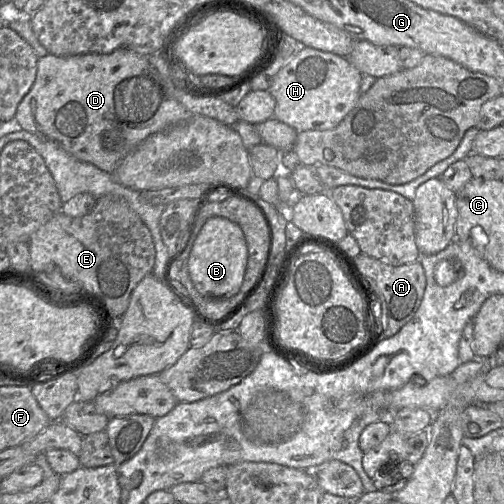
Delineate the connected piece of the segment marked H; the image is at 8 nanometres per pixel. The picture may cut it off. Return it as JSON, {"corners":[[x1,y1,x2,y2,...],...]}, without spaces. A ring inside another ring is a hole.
{"corners":[[305,47,279,70,268,89,276,102,274,118,294,128,297,132,333,129,356,106,362,95,360,91,362,77,361,72,346,57]]}

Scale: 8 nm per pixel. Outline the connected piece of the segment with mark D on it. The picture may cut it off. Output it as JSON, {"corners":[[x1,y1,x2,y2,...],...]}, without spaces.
{"corners":[[127,48,110,53,72,56,47,54,38,58,35,81,19,103,15,120,23,130,51,142,78,160,112,174,120,162,150,135,189,119,193,114,174,98,158,70,142,55]]}

